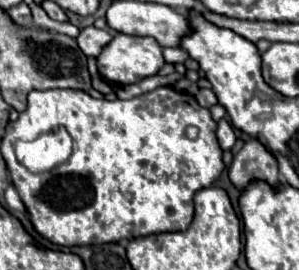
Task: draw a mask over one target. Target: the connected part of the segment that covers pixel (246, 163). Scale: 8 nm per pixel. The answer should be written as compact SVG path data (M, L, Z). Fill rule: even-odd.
M249 139L233 157L233 163L229 165L229 178L237 189L243 189L251 179L263 179L277 185L277 161L257 139Z

